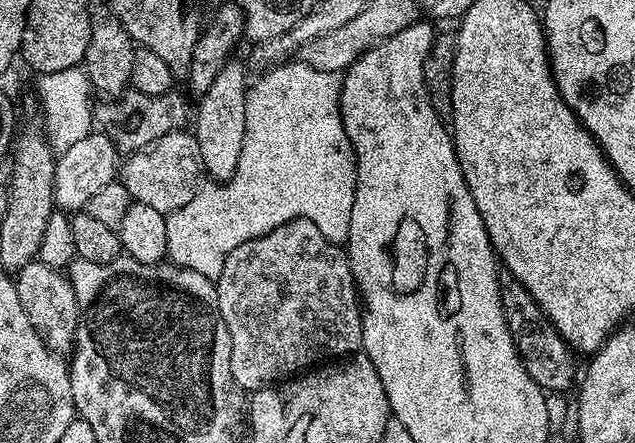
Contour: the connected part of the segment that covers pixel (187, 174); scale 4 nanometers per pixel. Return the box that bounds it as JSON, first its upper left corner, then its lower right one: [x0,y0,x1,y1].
[118,130,202,217]

